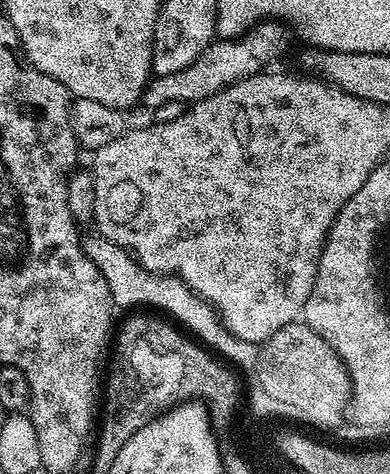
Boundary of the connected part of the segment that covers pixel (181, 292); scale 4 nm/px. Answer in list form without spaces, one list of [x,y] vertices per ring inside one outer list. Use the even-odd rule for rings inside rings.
[[[99,233],[91,234],[83,236],[84,254],[90,257],[90,261],[94,261],[94,265],[100,270],[102,277],[106,277],[106,285],[110,285],[110,297],[117,308],[155,309],[157,312],[175,320],[185,332],[195,336],[205,348],[218,354],[224,354],[232,364],[255,364],[257,362],[257,344],[235,339],[234,336],[228,334],[208,302],[194,294],[186,284],[181,283],[175,277],[155,275],[152,271],[147,271],[146,268],[140,266],[139,262],[129,252],[125,251],[123,247],[119,247],[114,241],[104,238]],[[152,307],[157,307],[157,309]]]

